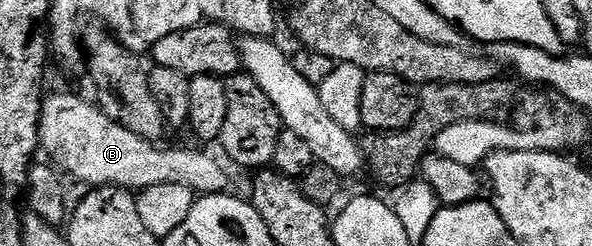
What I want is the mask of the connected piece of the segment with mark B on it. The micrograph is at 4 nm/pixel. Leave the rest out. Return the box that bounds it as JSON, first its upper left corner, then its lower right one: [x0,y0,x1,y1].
[40,94,229,196]

